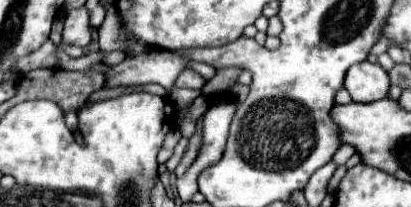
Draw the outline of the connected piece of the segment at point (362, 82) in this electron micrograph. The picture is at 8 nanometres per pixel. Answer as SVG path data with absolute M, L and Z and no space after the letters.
M362 61L348 69L344 87L348 89L352 101L372 103L386 97L390 79L388 79L388 73L378 63Z

